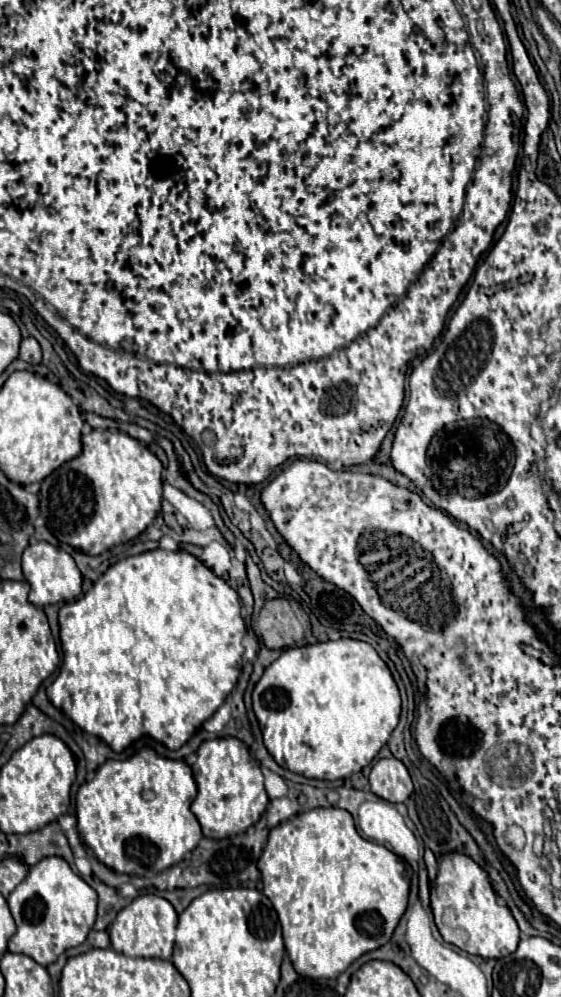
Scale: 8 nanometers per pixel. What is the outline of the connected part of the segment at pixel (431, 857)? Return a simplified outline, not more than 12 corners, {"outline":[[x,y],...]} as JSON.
{"outline":[[425,848],[423,858],[429,880],[437,876],[436,857]]}

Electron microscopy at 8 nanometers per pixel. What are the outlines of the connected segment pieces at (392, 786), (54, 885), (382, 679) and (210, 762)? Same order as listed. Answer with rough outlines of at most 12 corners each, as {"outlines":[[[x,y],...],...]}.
{"outlines":[[[379,759],[369,773],[371,793],[403,803],[413,792],[407,767]],[[61,857],[7,903],[9,951],[43,967],[87,939],[97,893]],[[363,641],[285,649],[253,689],[271,757],[347,779],[399,723]],[[235,737],[203,741],[191,811],[209,839],[245,833],[269,797]]]}

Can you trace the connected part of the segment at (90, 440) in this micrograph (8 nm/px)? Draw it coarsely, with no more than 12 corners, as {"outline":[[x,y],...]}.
{"outline":[[83,435],[41,483],[47,529],[99,555],[161,509],[161,461]]}

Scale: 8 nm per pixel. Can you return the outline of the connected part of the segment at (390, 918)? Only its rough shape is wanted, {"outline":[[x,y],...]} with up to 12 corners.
{"outline":[[339,807],[273,827],[257,861],[295,971],[387,945],[405,863]]}

